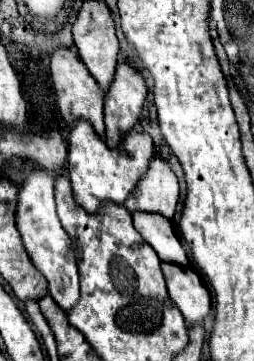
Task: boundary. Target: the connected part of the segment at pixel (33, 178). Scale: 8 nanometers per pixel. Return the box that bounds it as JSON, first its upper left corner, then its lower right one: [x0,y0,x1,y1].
[17,170,79,312]

